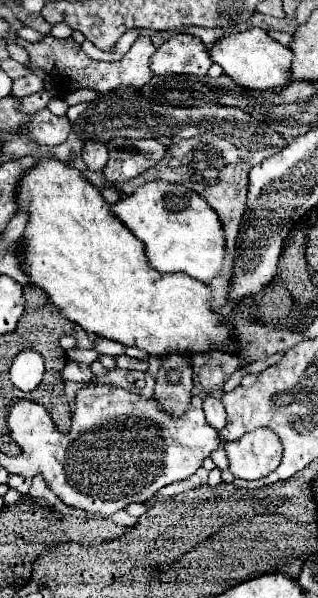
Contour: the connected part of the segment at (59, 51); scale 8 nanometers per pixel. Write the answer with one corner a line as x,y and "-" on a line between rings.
44,35
42,41
38,43
28,43
24,39
16,39
18,45
22,45
28,55
30,55
30,65
26,65
30,71
38,69
48,75
52,85
62,91
76,91
76,89
92,89
98,93
108,93
120,85
132,85
132,87
144,87
152,79
152,71
148,67
150,57
154,55
156,47
152,45
150,37
138,37
132,45
132,49
118,61
118,63
104,63
104,61
94,61
90,59
82,47
72,39
54,39
50,35

